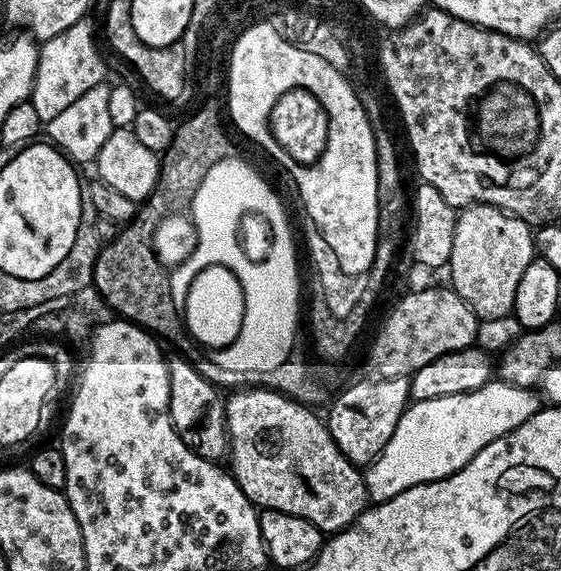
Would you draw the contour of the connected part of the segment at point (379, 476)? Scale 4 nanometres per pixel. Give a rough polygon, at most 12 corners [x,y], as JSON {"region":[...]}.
{"region":[[501,378],[411,403],[365,469],[371,501],[458,472],[538,413]]}

